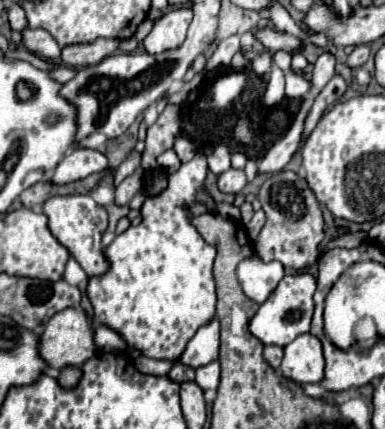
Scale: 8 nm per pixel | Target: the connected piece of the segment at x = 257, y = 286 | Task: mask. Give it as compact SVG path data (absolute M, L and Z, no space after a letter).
M257 255L251 259L245 259L237 267L239 283L247 297L251 297L255 303L263 303L267 295L277 287L277 283L283 279L283 265L279 261L263 263Z

